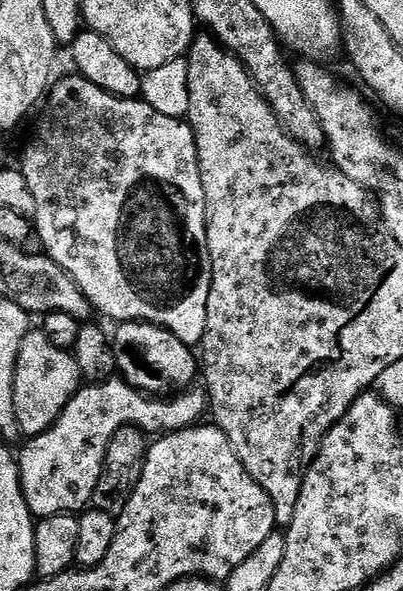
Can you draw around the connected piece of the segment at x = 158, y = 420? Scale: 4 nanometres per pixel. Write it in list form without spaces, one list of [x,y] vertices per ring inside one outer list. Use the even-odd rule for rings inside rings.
[[[118,376],[84,385],[69,400],[59,419],[36,438],[26,439],[22,443],[23,451],[18,451],[19,479],[29,512],[40,519],[82,511],[99,483],[109,440],[121,428],[135,426],[148,436],[172,434],[174,430],[187,430],[196,425],[208,410],[206,393],[199,388],[162,398],[134,390]]]

